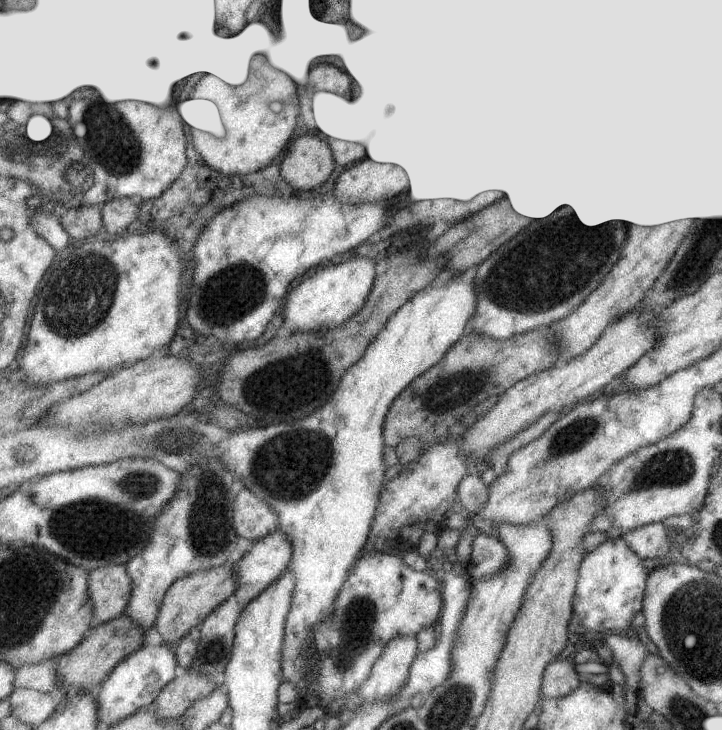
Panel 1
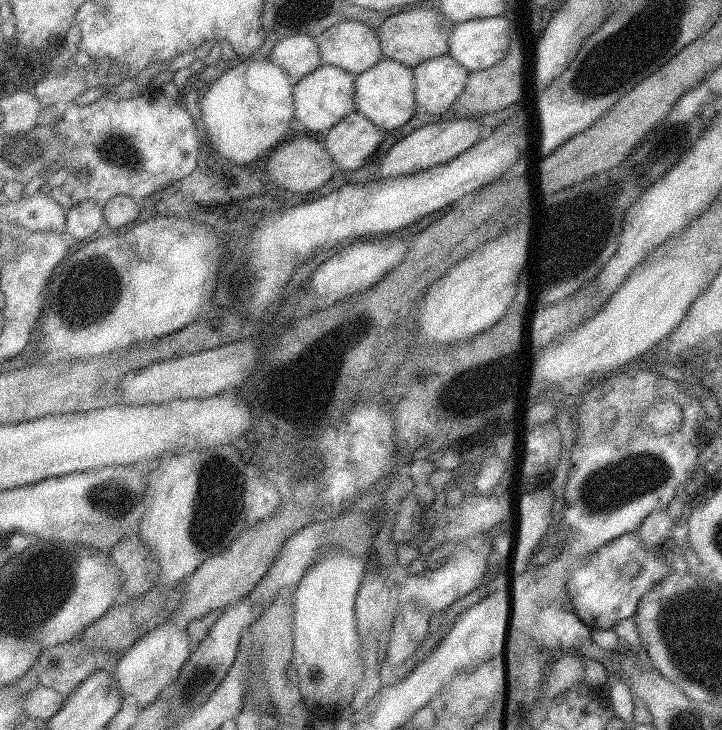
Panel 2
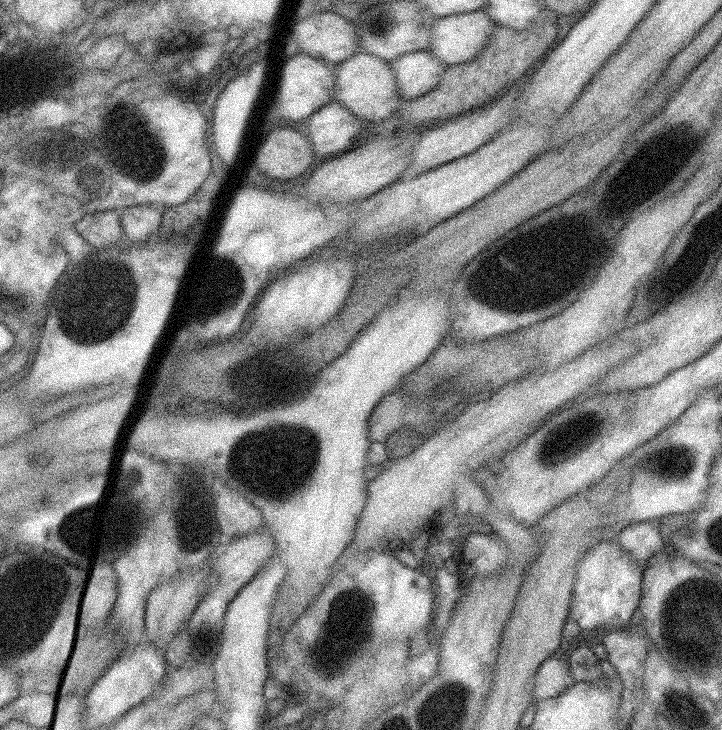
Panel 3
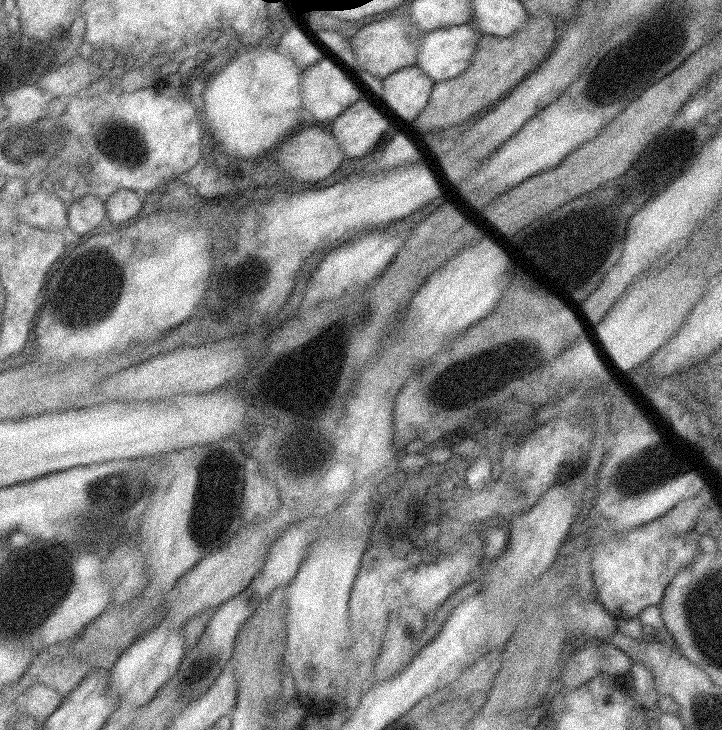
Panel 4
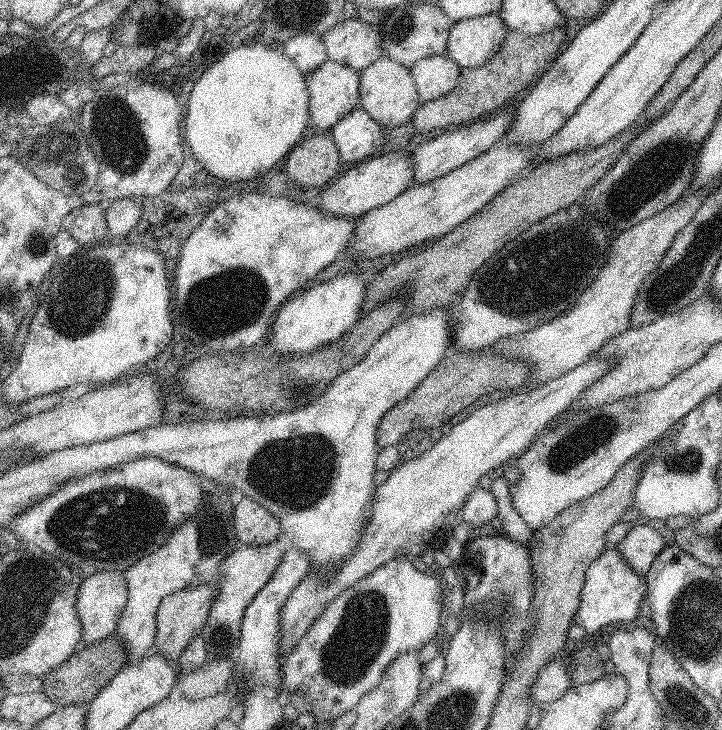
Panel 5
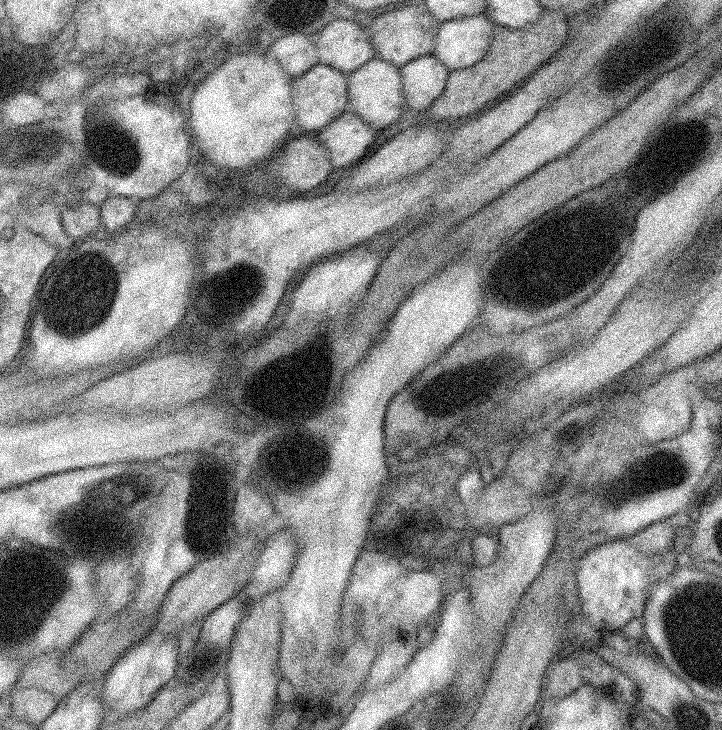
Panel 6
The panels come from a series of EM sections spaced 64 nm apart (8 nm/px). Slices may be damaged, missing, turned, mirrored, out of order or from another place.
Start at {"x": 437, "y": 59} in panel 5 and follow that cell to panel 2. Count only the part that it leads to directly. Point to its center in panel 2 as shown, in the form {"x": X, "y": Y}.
{"x": 441, "y": 80}

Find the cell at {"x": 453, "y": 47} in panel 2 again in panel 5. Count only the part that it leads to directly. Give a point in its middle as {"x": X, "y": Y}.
{"x": 474, "y": 41}

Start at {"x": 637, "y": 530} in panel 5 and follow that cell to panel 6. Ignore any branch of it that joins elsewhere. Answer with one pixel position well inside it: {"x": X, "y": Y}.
{"x": 657, "y": 539}

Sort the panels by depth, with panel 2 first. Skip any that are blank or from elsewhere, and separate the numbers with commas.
2, 4, 6, 1, 3, 5

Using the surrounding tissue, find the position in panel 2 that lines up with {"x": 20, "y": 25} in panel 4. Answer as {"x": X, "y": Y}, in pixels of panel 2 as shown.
{"x": 16, "y": 32}

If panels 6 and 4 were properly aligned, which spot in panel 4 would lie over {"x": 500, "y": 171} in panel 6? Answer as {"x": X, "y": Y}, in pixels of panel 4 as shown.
{"x": 484, "y": 184}

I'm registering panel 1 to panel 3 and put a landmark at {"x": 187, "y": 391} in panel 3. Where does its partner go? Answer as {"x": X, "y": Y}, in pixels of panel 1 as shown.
{"x": 210, "y": 399}

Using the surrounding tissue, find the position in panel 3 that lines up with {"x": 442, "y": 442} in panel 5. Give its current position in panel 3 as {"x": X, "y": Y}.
{"x": 433, "y": 439}

